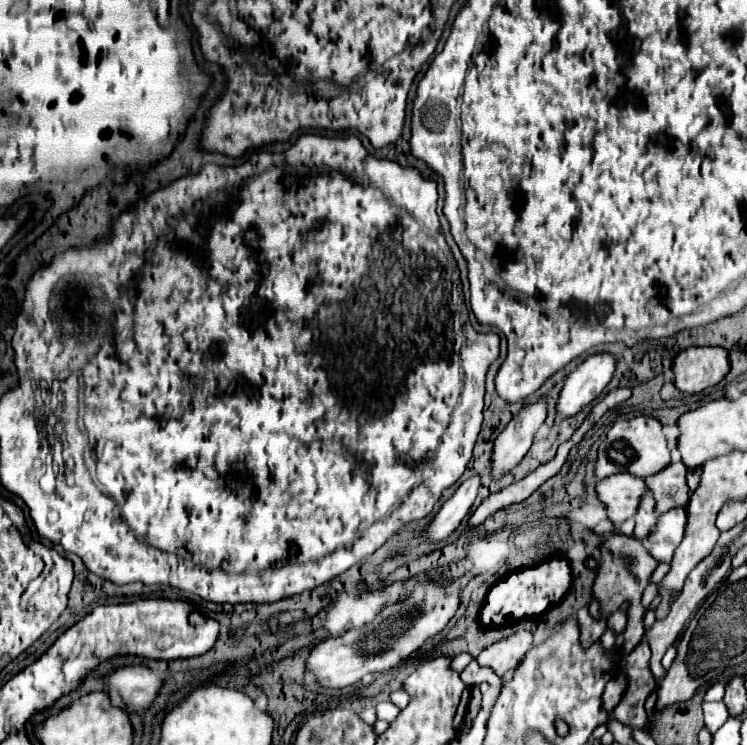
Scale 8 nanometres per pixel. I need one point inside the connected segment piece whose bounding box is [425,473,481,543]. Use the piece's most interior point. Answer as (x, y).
(453, 511)

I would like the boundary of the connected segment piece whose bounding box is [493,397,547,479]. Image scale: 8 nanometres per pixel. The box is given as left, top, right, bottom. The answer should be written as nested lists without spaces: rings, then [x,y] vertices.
[[[545,397],[523,407],[511,419],[511,423],[495,439],[495,451],[493,451],[495,479],[509,473],[521,461],[521,457],[529,451],[535,439],[535,433],[545,423],[545,419],[547,419],[547,399]]]

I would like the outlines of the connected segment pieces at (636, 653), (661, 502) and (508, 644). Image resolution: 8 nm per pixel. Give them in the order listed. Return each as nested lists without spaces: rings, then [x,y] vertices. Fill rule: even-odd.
[[[641,641],[629,655],[623,657],[621,667],[627,675],[627,689],[619,705],[609,713],[609,721],[619,721],[627,727],[647,729],[645,701],[655,691],[655,679],[649,669],[649,645]]]
[[[673,455],[671,463],[661,469],[661,473],[655,473],[653,477],[647,477],[645,483],[649,485],[649,491],[655,499],[655,513],[661,515],[673,507],[687,505],[689,501],[689,487],[685,481],[687,467],[681,463],[679,457]]]
[[[517,631],[507,639],[501,639],[483,649],[477,657],[477,663],[481,667],[491,667],[493,673],[503,677],[517,669],[517,661],[521,661],[521,657],[531,649],[531,645],[533,635],[529,631]]]

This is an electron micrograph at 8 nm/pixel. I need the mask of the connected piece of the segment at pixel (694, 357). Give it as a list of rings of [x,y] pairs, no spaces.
[[[689,347],[683,349],[681,353],[677,353],[677,357],[673,359],[671,371],[675,375],[675,387],[689,395],[689,393],[699,393],[711,385],[717,385],[729,371],[729,363],[727,363],[727,351],[719,349],[719,347]]]

